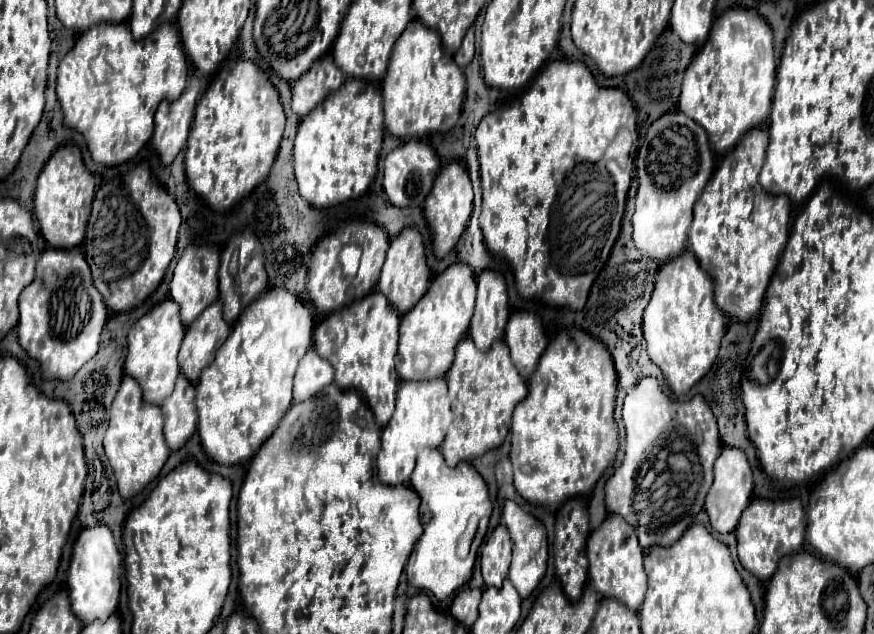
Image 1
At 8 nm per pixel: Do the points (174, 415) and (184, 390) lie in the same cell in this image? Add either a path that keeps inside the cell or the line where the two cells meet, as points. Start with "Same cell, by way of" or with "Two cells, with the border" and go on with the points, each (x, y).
Same cell, by way of (171, 401)

